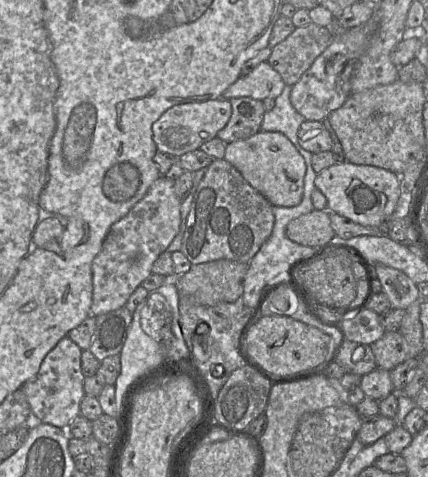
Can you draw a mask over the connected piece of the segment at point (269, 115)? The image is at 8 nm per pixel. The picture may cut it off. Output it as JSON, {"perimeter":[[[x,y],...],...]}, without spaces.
{"perimeter":[[[291,86],[284,87],[282,93],[275,98],[274,107],[266,111],[261,123],[262,132],[280,132],[284,134],[295,147],[300,147],[297,132],[305,121],[290,102]]]}

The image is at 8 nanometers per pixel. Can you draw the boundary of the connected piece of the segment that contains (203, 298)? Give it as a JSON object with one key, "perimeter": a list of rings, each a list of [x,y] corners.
{"perimeter":[[[219,259],[192,264],[189,271],[177,277],[179,295],[190,295],[201,305],[215,306],[234,302],[243,294],[249,263]]]}

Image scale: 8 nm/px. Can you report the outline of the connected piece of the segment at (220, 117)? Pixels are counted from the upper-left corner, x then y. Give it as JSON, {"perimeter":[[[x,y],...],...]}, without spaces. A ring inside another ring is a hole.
{"perimeter":[[[224,98],[179,104],[169,108],[152,125],[152,137],[157,151],[180,157],[199,149],[203,143],[215,138],[218,131],[225,127],[231,112],[231,103]]]}

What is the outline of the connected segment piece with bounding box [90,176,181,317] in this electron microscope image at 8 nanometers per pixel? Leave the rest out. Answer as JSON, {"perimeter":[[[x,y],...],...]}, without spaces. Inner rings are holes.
{"perimeter":[[[160,176],[128,214],[112,225],[101,251],[92,262],[91,315],[97,317],[123,307],[135,289],[152,273],[154,261],[167,250],[179,231],[180,206],[174,181]]]}

